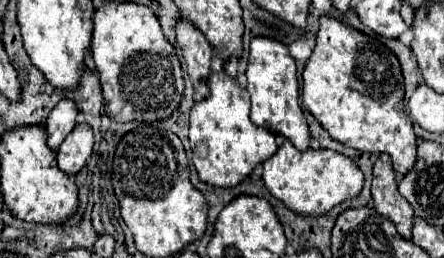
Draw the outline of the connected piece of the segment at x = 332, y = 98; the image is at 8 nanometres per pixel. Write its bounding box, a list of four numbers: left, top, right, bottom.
[303,17,417,175]

